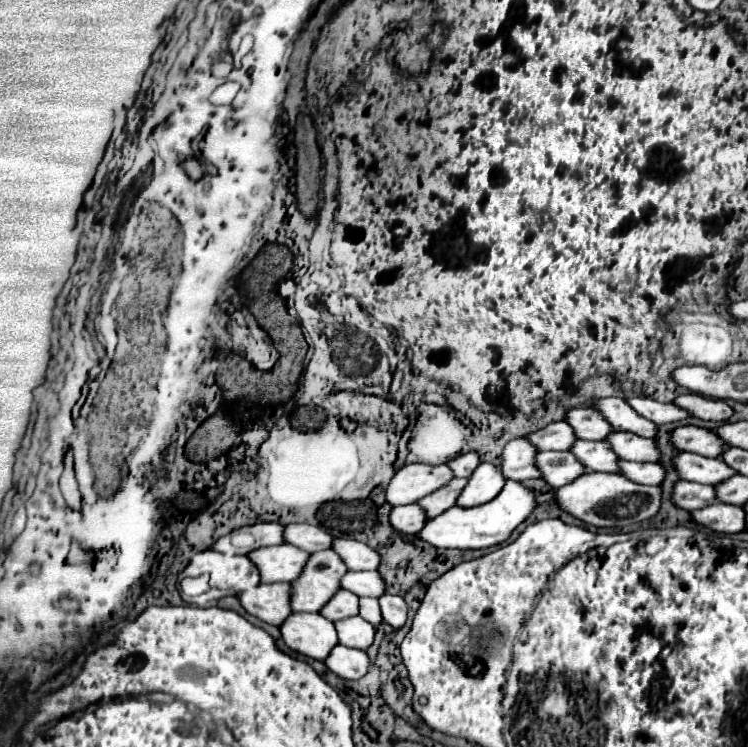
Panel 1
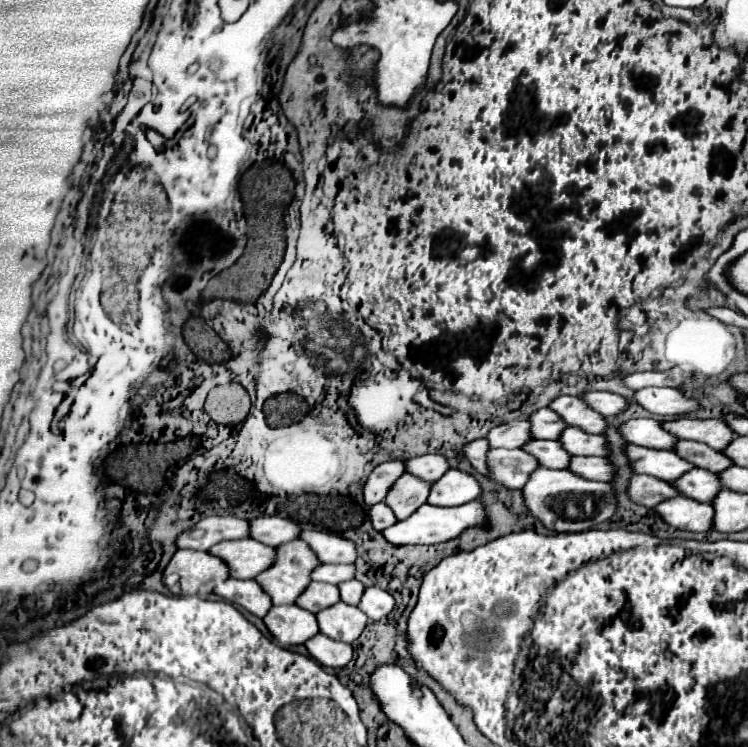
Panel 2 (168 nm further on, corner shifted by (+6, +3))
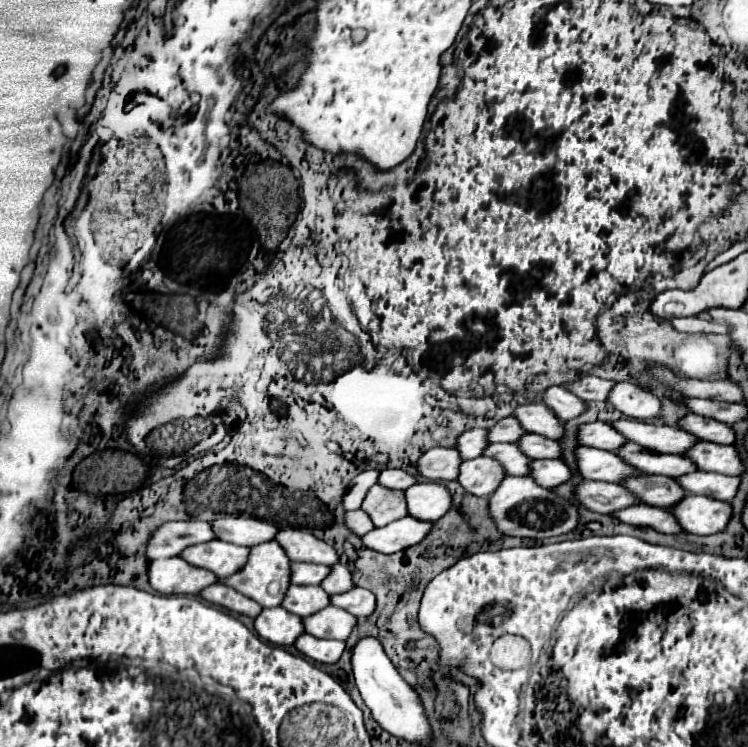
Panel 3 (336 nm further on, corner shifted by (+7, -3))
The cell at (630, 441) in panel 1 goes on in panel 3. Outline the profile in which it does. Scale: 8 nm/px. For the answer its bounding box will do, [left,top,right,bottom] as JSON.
[518,434,562,460]

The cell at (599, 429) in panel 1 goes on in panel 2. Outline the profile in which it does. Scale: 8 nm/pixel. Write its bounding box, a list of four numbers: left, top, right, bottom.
[529,408,567,440]

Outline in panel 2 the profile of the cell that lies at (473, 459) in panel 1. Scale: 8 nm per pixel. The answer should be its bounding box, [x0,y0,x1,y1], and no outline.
[405,454,449,482]

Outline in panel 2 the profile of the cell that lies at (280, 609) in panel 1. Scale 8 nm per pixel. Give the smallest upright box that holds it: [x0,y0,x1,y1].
[187,578,271,618]

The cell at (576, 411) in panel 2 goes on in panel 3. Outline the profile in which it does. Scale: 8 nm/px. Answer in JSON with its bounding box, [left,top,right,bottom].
[514,404,564,440]

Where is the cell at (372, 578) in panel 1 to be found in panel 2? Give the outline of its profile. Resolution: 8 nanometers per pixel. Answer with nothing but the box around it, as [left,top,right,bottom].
[311,564,355,584]

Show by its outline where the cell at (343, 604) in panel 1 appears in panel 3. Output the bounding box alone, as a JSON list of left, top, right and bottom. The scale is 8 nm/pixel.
[282,586,330,618]

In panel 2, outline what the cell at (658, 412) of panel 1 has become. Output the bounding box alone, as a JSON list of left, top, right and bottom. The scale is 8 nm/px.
[579,392,625,416]

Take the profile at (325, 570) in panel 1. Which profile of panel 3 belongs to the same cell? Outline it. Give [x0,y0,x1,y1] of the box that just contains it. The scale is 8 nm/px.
[220,542,292,608]

